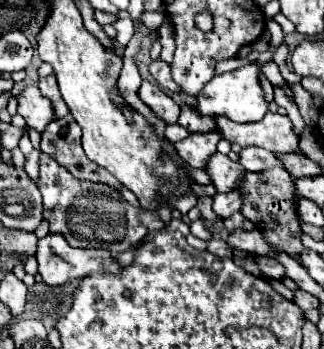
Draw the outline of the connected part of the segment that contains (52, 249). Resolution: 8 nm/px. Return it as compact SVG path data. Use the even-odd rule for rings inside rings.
M47 235L39 239L37 261L39 273L47 285L63 285L95 271L117 273L121 269L109 251L73 249L61 235Z

